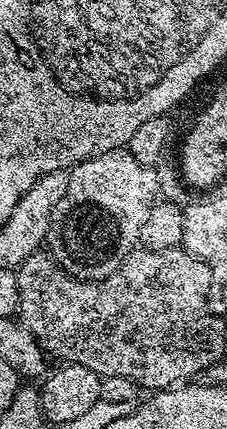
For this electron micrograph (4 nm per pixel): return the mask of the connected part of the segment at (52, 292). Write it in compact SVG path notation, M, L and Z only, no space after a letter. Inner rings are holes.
M142 248L132 249L130 254L125 256L122 264L115 269L109 276L105 276L100 282L76 282L75 279L67 277L62 272L54 272L47 278L44 286L39 286L36 290L31 290L27 282L20 281L19 303L17 305L17 318L23 329L35 338L35 341L43 347L48 355L56 354L63 358L64 363L76 362L85 368L89 368L95 374L105 378L124 378L134 382L136 387L143 386L147 392L162 392L176 384L182 383L187 376L199 373L205 369L211 362L211 338L207 335L207 318L209 319L209 279L207 277L207 268L194 258L191 254L184 252L179 248L169 250L145 250Z

